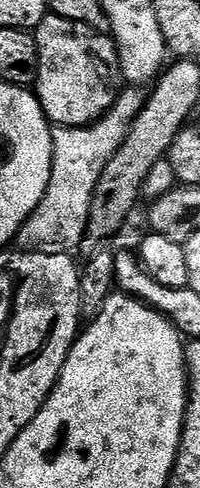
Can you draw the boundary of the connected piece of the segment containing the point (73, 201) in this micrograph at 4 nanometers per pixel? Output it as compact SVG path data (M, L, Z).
M127 86L120 91L114 106L93 124L83 128L60 128L52 131L52 166L49 184L41 202L33 210L17 237L27 250L63 250L78 246L87 235L87 218L97 182L113 154L121 146L127 128L143 109L144 93Z

